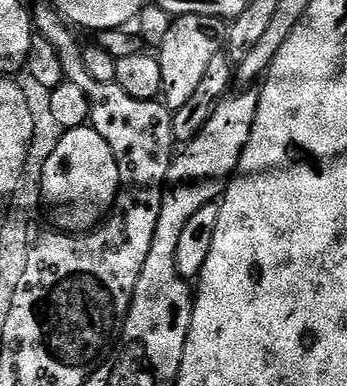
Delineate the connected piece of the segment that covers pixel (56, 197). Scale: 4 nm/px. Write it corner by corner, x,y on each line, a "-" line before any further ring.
88,125
67,130
42,172
42,205
52,216
51,224
61,233
73,235
95,230
111,213
119,192
118,163
106,139

